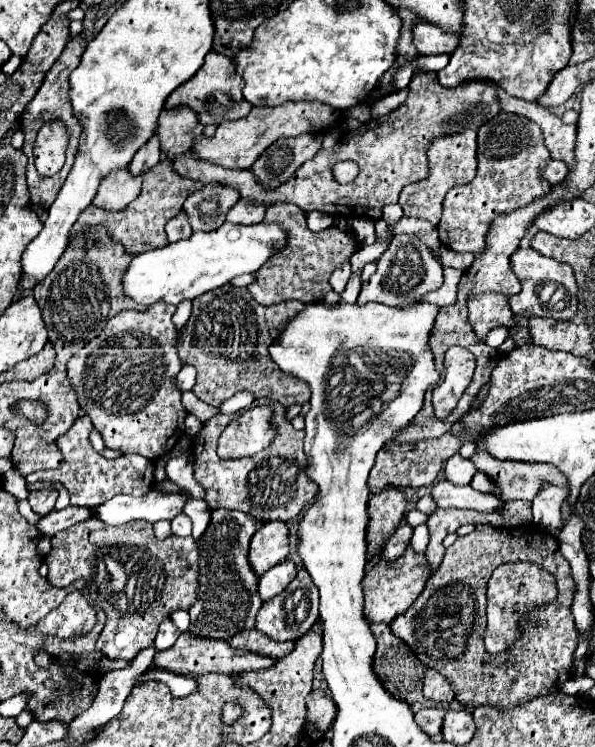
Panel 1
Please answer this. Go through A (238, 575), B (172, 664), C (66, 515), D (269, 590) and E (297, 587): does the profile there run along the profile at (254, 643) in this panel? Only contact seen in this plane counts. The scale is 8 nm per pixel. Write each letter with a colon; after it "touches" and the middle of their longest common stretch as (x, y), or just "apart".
A: touches (240, 632)
B: touches (249, 651)
C: apart
D: apart
E: touches (271, 637)

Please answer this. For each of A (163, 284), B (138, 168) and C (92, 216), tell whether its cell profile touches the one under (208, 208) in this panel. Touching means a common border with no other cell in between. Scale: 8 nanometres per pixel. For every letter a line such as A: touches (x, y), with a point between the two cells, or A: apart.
A: touches (208, 231)
B: apart
C: touches (191, 194)

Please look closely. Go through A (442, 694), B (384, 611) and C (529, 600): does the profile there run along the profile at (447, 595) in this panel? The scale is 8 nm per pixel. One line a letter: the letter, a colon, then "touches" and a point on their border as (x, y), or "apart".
A: touches (445, 678)
B: touches (413, 601)
C: touches (535, 564)

